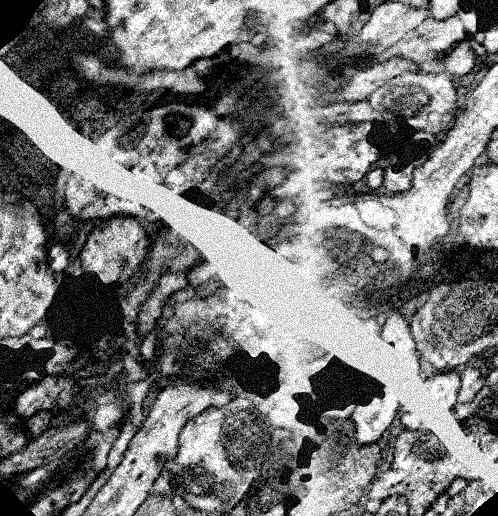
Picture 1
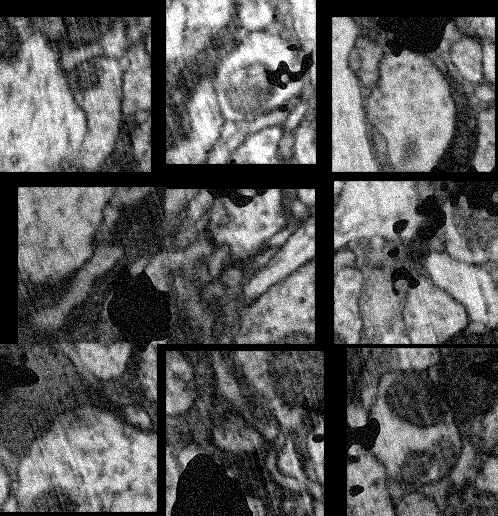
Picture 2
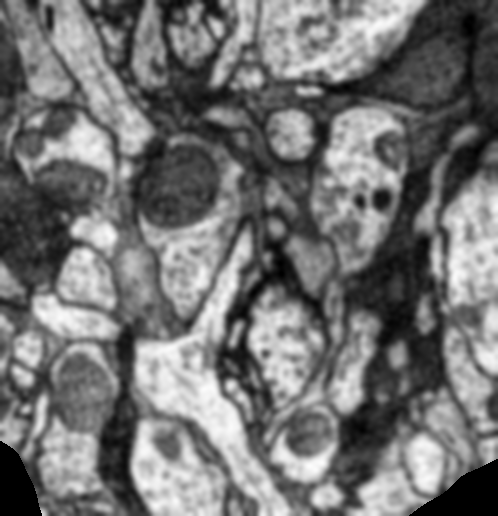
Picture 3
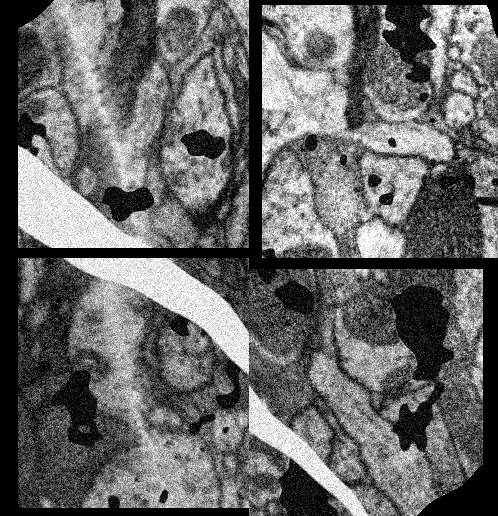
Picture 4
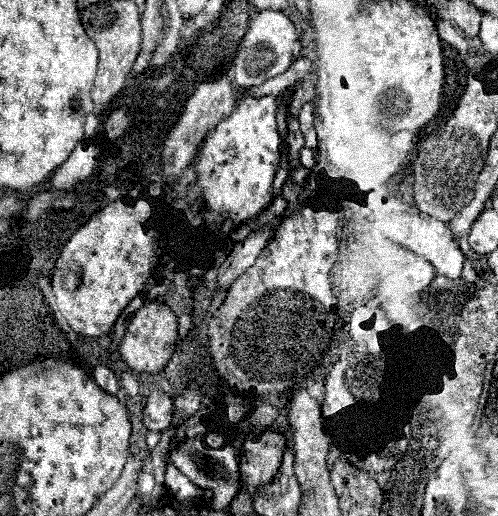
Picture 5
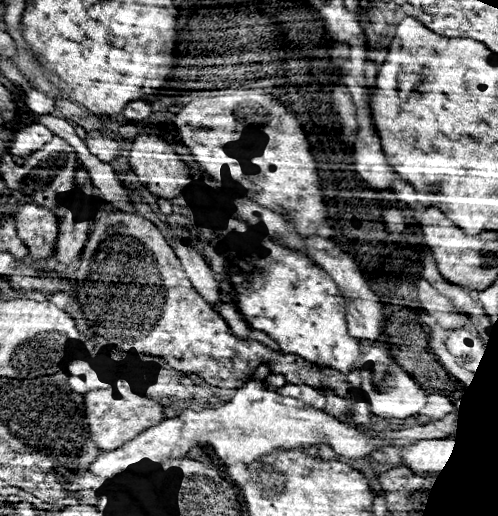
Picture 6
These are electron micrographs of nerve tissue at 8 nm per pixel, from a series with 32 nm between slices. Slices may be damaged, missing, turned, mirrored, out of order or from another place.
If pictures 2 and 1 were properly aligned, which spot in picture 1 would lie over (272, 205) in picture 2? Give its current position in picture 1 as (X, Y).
(362, 161)

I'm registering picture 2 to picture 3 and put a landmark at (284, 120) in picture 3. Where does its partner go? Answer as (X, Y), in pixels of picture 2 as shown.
(172, 401)

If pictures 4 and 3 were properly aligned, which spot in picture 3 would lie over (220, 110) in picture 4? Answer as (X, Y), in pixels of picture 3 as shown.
(263, 365)

